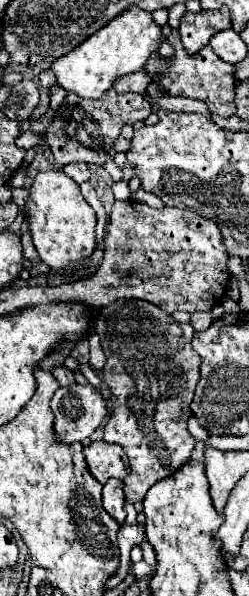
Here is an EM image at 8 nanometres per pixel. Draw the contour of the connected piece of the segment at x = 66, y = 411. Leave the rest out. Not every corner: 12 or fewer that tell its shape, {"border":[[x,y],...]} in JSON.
{"border":[[90,383],[52,397],[56,437],[90,437],[108,413],[108,397]]}

